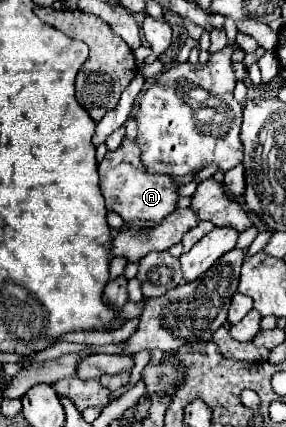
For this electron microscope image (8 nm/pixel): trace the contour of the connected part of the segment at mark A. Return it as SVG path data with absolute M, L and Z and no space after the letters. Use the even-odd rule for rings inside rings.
M124 140L118 150L106 152L104 160L98 164L98 174L100 174L100 188L106 200L106 208L120 214L124 220L140 218L140 220L160 222L176 208L178 196L176 196L176 186L172 184L172 178L146 174L140 162L140 152L136 142Z

